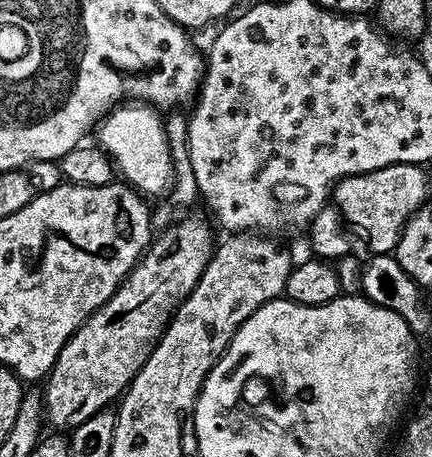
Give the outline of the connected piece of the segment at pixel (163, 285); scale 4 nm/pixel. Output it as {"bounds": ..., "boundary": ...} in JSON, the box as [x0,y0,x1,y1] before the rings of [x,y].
{"bounds":[43,219,214,429],"boundary":[[[181,219],[174,227],[167,228],[158,239],[156,236],[150,242],[145,254],[119,285],[119,289],[115,289],[112,297],[100,309],[93,311],[91,317],[87,317],[82,327],[69,338],[67,345],[63,345],[55,365],[49,370],[49,384],[43,387],[48,426],[66,429],[77,427],[97,411],[106,410],[112,404],[109,402],[113,398],[114,402],[124,392],[129,382],[136,377],[137,370],[153,352],[153,346],[164,333],[177,306],[195,289],[203,269],[213,256],[214,246],[213,231],[205,219]]]}

